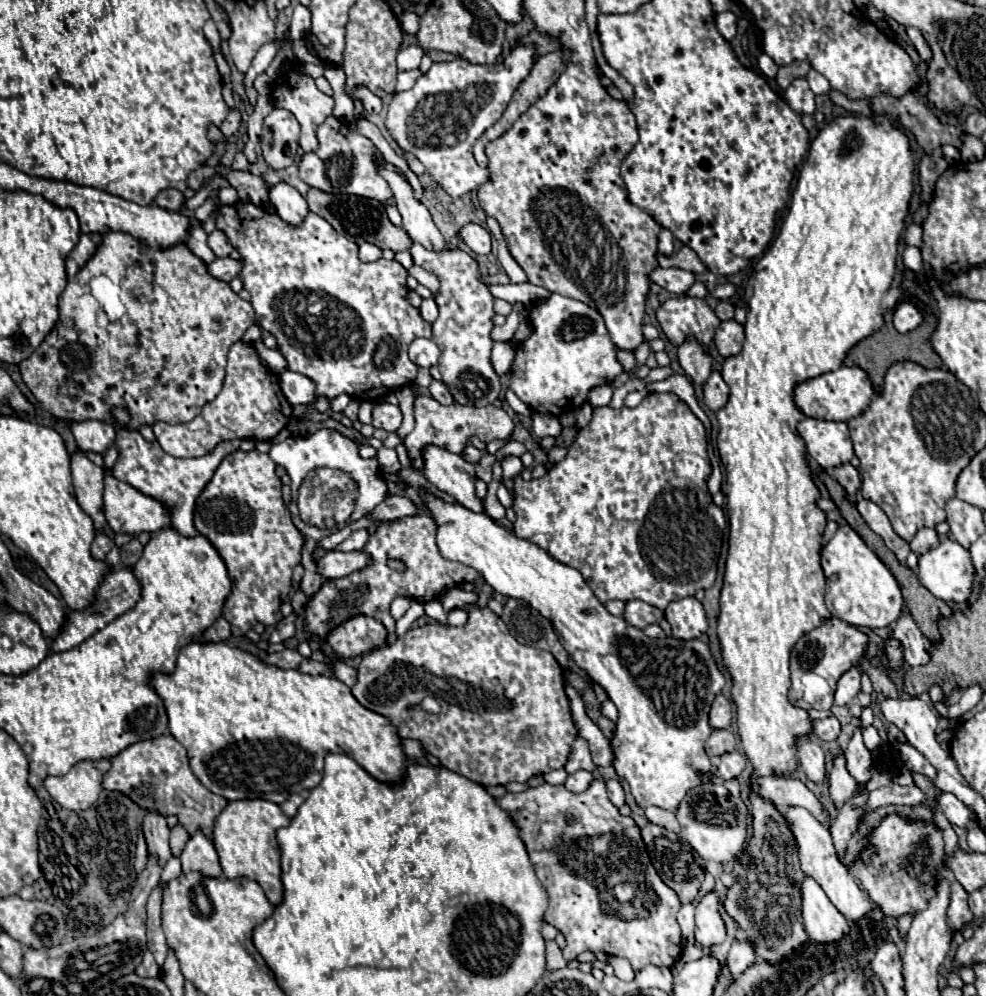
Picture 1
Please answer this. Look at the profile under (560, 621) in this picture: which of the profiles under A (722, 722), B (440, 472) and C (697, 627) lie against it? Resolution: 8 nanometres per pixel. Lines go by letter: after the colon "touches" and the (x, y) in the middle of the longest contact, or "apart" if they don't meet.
A: touches (709, 711)
B: touches (470, 508)
C: touches (686, 639)

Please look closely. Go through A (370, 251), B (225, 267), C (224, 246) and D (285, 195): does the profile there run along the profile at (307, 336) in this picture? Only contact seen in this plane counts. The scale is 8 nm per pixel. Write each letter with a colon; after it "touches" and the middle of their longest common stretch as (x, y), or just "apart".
A: touches (365, 261)
B: touches (242, 264)
C: touches (227, 237)
D: touches (287, 221)

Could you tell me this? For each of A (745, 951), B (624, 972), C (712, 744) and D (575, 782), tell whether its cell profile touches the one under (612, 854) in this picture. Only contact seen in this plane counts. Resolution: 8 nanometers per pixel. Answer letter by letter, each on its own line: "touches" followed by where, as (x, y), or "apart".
A: apart
B: touches (625, 958)
C: apart
D: touches (577, 792)

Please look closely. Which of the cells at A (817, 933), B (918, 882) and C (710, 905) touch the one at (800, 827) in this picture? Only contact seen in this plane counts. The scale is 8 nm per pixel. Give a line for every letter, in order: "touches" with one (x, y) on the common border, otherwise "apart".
A: touches (828, 898)
B: touches (859, 887)
C: apart

